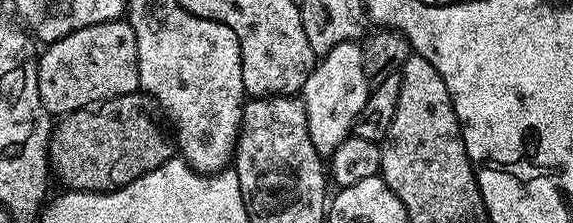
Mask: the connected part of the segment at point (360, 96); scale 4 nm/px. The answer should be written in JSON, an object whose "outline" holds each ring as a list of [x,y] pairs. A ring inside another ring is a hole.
{"outline":[[[350,41],[335,45],[314,62],[313,71],[299,95],[305,101],[311,141],[321,156],[332,155],[335,148],[349,138],[355,117],[359,117],[359,109],[363,109],[370,90],[371,80],[364,71],[364,53],[360,42]]]}

